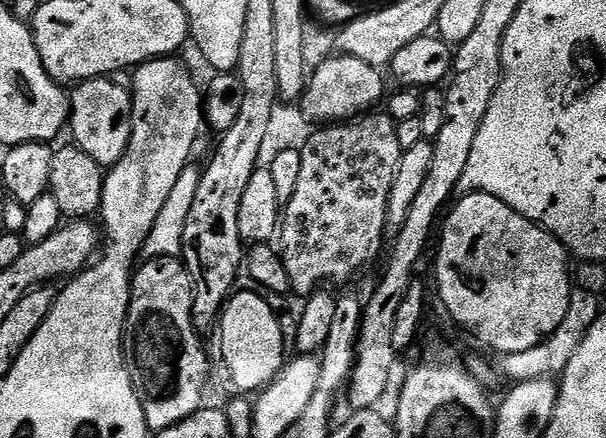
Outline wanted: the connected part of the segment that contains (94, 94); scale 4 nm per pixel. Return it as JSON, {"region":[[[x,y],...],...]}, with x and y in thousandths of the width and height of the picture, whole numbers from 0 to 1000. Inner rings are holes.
{"region":[[[155,176],[120,196],[119,247],[112,269],[114,301],[122,301],[120,320],[130,340],[137,340],[152,363],[158,363],[170,381],[186,381],[201,365],[208,338],[215,331],[215,299],[221,281],[221,226],[213,201],[193,194],[193,183],[182,176]]]}

